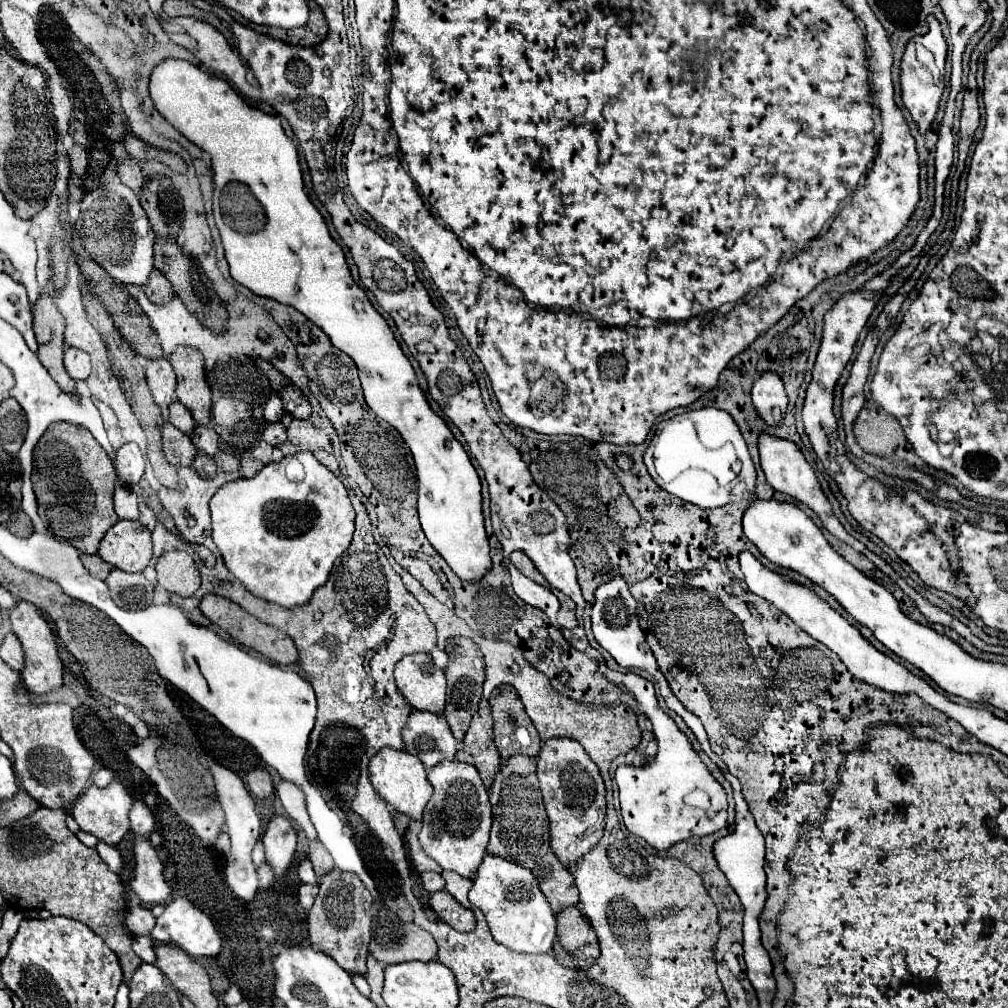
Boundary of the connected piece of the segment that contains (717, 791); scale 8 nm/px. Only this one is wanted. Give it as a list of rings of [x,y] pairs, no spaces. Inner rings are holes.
[[[608,667],[604,669],[604,675],[612,683],[622,683],[626,685],[628,691],[634,693],[636,701],[642,705],[644,715],[648,715],[656,743],[658,743],[658,755],[656,761],[650,765],[644,765],[642,769],[634,771],[634,767],[620,765],[616,769],[616,783],[620,789],[620,813],[622,821],[628,827],[630,833],[642,837],[656,849],[668,849],[672,843],[690,839],[690,837],[704,837],[710,833],[720,831],[726,825],[726,793],[722,785],[710,775],[706,765],[700,761],[698,753],[692,749],[688,737],[676,727],[672,717],[668,717],[654,695],[654,685],[646,681],[644,677],[630,673],[624,675],[618,671],[610,671]],[[694,791],[704,791],[706,793],[706,809],[690,803],[690,793]]]

